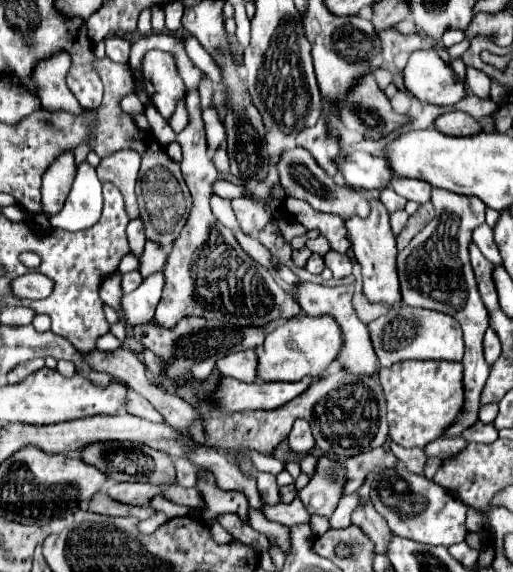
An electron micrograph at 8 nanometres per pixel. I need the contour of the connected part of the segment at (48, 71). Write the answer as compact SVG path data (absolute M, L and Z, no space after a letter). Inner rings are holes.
M66 50L56 52L34 66L32 78L38 86L38 98L46 110L74 110L74 114L82 112L82 106L66 86L68 68L70 54Z

